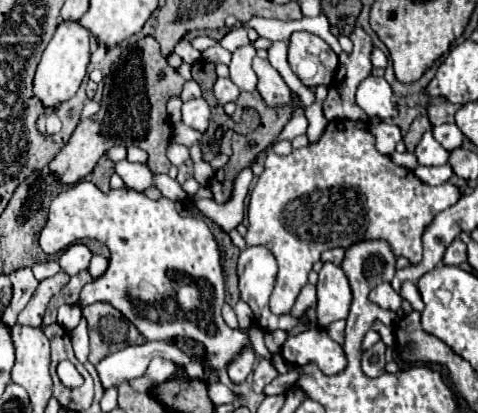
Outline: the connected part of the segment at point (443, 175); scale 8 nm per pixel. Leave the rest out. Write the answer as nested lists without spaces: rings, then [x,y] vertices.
[[[444,164],[444,166],[418,166],[412,170],[424,184],[430,184],[430,186],[440,186],[444,182],[450,180],[450,176],[454,174],[450,164]]]

